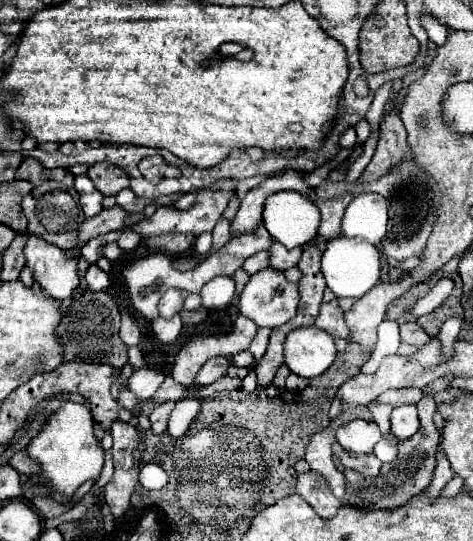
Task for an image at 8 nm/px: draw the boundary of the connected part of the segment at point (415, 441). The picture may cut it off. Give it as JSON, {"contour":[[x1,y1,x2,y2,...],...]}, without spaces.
{"contour":[[423,395,423,399,417,403,419,409,419,419,421,419,421,429,415,433,415,437,407,439,407,441,399,441,399,455,393,463,385,463,381,467,381,473,373,479,353,471,353,469,343,469,343,475,347,479,347,489,345,489,345,497,341,499,343,505,351,505,357,509,397,509,403,507,411,497,419,495,431,481,433,477,433,467,435,467,435,451,437,451,437,443,439,443,439,431,433,423,433,415,437,411,435,401,431,395]]}

